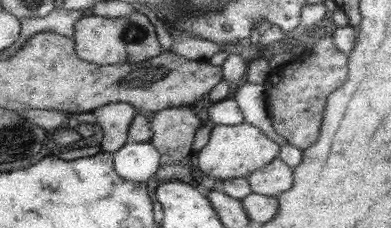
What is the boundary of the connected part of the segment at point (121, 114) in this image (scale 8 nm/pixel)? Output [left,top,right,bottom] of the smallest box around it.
[94,102,138,154]

